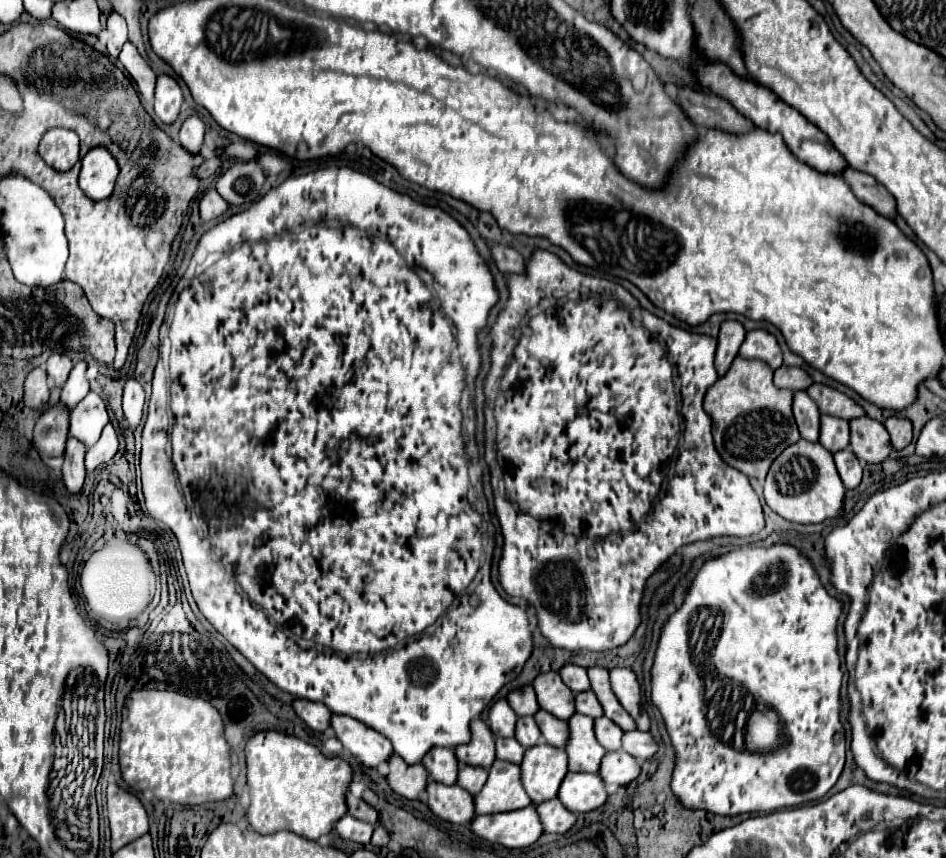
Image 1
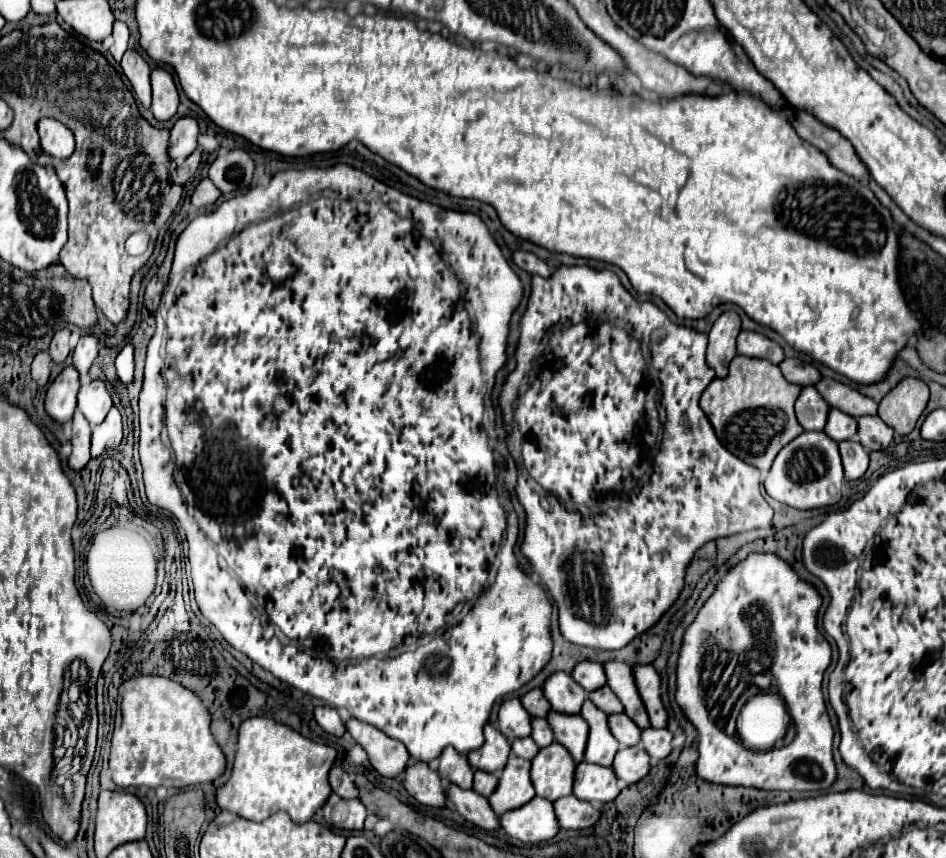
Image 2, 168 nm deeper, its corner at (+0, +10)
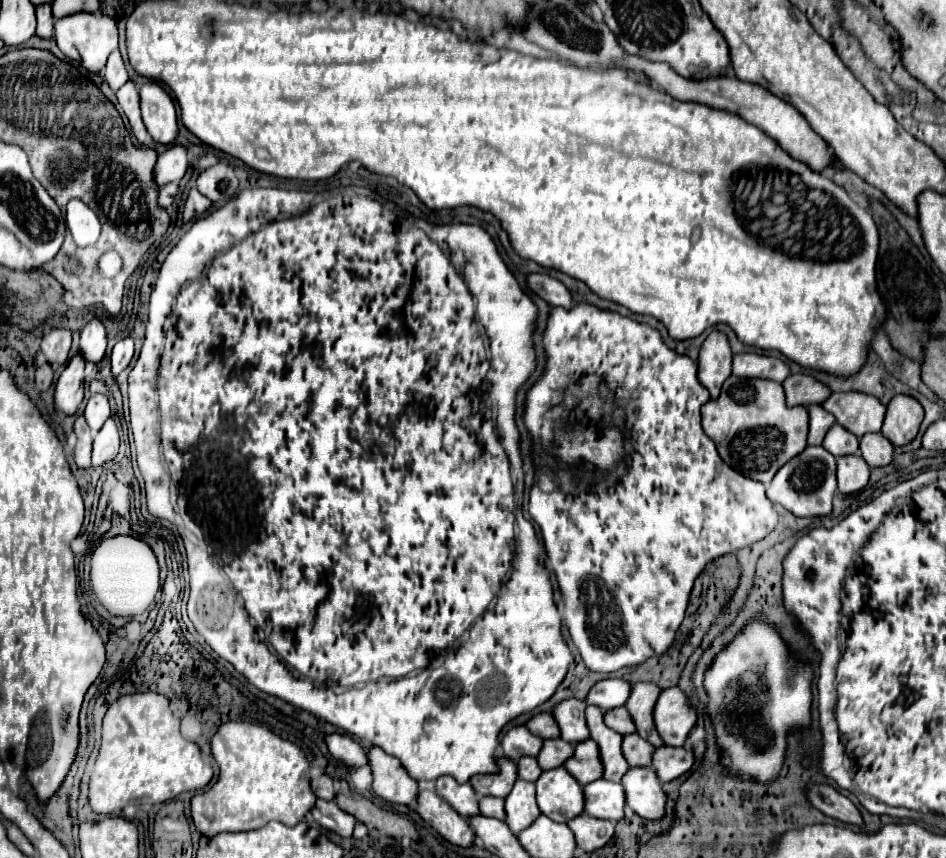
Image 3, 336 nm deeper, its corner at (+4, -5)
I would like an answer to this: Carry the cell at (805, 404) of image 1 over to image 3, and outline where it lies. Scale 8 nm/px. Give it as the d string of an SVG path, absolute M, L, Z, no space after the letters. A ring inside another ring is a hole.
M808 406L808 416L810 416L810 432L808 432L808 444L810 446L820 446L828 428L836 422L830 412L826 412L822 406Z

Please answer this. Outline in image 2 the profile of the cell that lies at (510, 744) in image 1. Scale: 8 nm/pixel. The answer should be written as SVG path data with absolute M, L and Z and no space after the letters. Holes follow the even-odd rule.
M524 737L524 739L516 739L512 743L512 753L516 757L522 757L522 759L532 759L536 757L536 753L540 751L540 747L532 741L532 737Z

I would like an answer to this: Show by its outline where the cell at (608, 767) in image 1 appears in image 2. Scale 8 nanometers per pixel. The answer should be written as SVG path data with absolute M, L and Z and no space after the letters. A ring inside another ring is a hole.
M634 745L634 747L622 747L618 753L616 753L616 759L614 759L614 771L616 771L616 777L620 781L624 781L626 785L634 785L638 783L642 777L646 777L652 769L650 765L650 757L648 753L644 751L642 745Z

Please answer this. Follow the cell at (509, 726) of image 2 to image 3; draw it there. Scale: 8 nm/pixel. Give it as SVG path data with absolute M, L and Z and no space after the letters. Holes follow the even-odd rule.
M512 726L500 742L504 756L508 756L512 762L516 762L520 756L536 756L536 752L540 752L540 744L542 738L530 734L526 726Z

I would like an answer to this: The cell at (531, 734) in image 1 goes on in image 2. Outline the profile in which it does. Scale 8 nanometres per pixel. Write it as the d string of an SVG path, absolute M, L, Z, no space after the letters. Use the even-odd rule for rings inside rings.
M536 717L532 721L532 739L536 741L538 747L548 747L548 745L554 743L554 733L552 733L552 729L550 729L546 719L538 719Z

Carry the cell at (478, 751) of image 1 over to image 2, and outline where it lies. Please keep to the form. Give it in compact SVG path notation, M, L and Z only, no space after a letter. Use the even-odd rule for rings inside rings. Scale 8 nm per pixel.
M486 725L484 727L484 745L472 753L468 753L468 761L474 769L486 771L486 773L500 773L500 769L504 769L508 757L510 757L510 743L508 739L494 727L494 725Z

